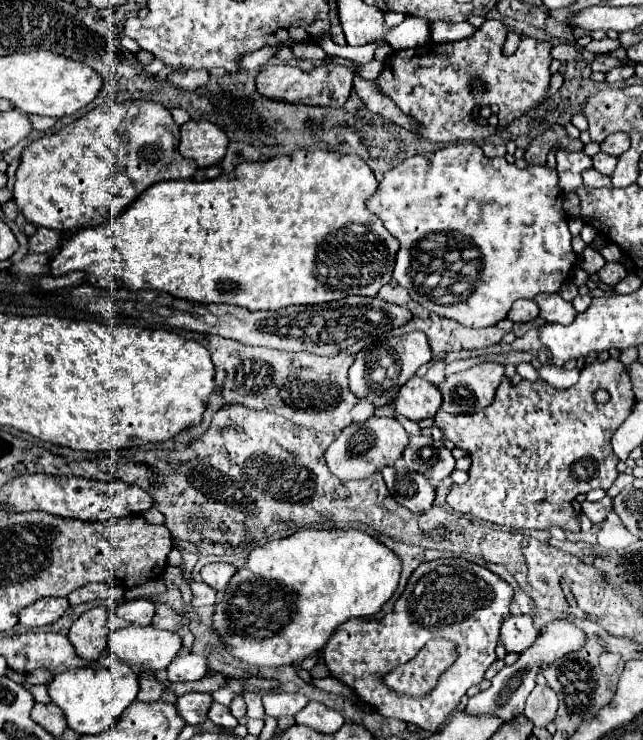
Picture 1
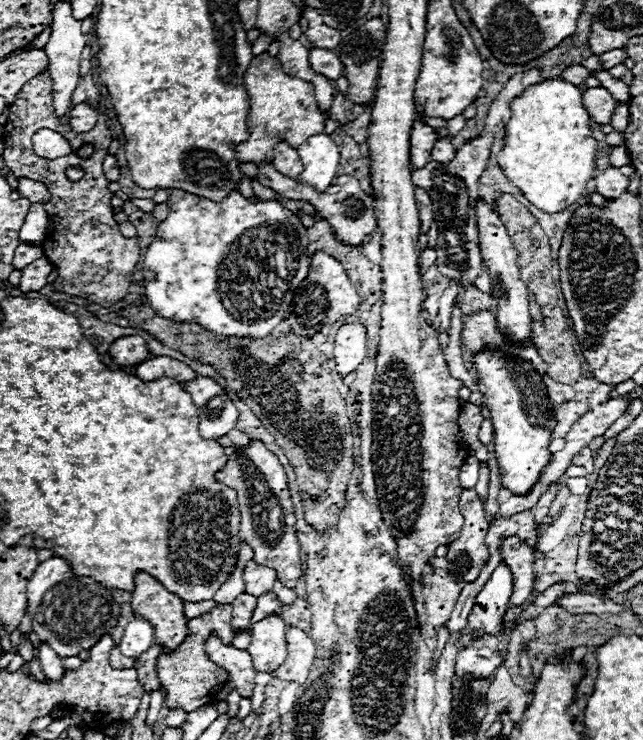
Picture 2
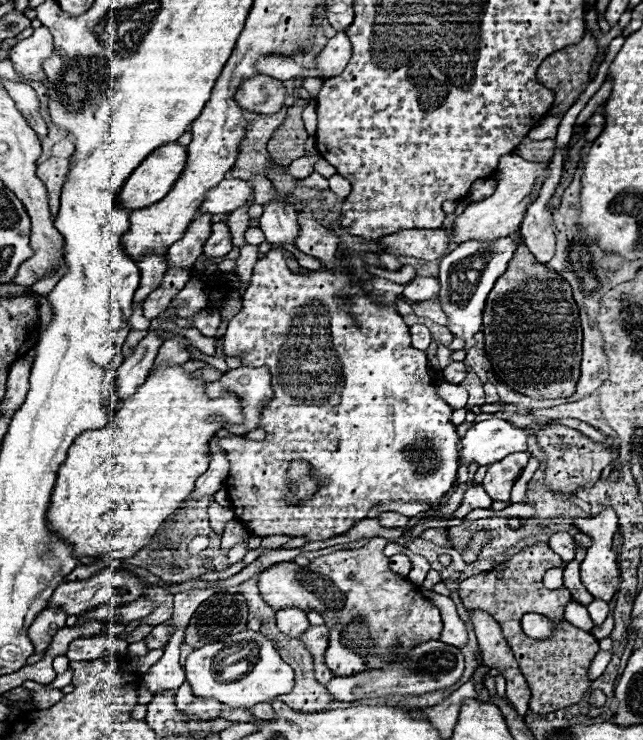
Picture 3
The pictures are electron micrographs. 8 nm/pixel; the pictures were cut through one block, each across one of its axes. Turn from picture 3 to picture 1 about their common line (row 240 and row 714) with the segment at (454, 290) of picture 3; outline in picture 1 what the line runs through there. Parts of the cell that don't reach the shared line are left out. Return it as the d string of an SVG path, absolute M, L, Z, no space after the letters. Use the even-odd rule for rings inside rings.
M556 620L552 624L546 626L544 634L540 634L534 642L532 648L528 648L526 652L520 654L518 662L512 664L512 666L504 666L494 678L492 678L492 686L476 696L472 696L468 700L468 706L466 706L466 714L470 716L480 716L480 714L492 714L492 716L498 716L502 722L510 722L514 720L514 716L522 714L524 712L524 704L526 704L526 698L528 694L532 692L532 688L536 686L536 674L540 668L548 666L552 660L584 646L586 642L586 634L582 630L578 630L574 624L566 622L566 620Z

